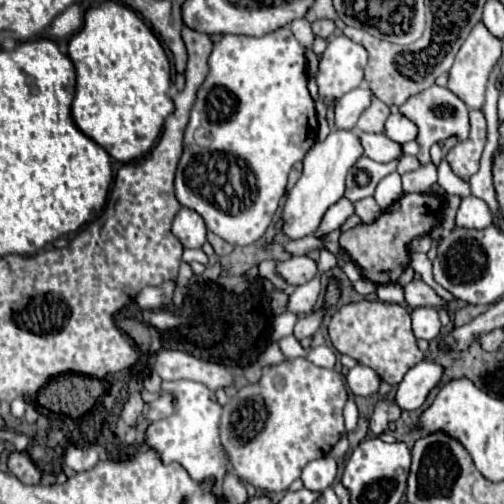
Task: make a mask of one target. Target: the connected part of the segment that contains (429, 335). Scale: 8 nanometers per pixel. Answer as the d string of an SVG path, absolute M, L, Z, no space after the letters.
M416 308L412 312L412 330L416 338L434 340L440 334L440 318L436 308Z

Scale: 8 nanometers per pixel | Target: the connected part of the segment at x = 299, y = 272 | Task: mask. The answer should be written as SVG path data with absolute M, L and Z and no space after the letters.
M292 256L290 260L276 266L276 274L290 286L302 286L314 278L314 260L308 256Z

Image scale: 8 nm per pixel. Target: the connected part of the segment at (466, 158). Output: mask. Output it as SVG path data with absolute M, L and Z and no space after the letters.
M470 110L470 138L466 142L460 142L448 150L448 162L454 170L464 180L470 180L472 174L478 172L480 168L480 156L486 146L486 116L482 110Z

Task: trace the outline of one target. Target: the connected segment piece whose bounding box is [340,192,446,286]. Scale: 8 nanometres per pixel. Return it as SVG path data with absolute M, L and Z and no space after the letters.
M402 194L392 206L386 208L372 224L362 224L348 232L342 232L340 246L350 256L350 260L362 270L362 276L376 286L396 284L404 268L410 264L410 242L418 236L428 236L434 228L442 224L446 200L438 194Z

